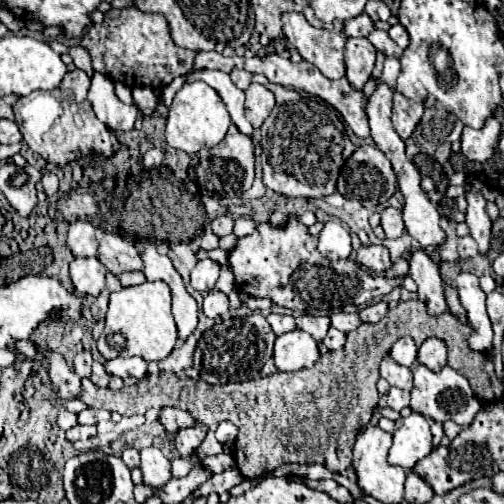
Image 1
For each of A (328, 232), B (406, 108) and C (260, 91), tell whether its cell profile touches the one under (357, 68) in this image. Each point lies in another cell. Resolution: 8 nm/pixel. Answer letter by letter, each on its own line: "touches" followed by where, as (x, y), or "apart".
A: apart
B: apart
C: apart

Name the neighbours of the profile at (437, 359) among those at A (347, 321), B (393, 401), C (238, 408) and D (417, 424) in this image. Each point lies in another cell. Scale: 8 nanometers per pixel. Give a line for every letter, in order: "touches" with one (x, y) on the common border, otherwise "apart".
A: apart
B: apart
C: touches (438, 339)
D: apart

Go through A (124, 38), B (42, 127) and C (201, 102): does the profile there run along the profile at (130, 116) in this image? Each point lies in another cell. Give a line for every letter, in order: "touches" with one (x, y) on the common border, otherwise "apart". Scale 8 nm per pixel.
A: touches (104, 75)
B: touches (94, 110)
C: apart

